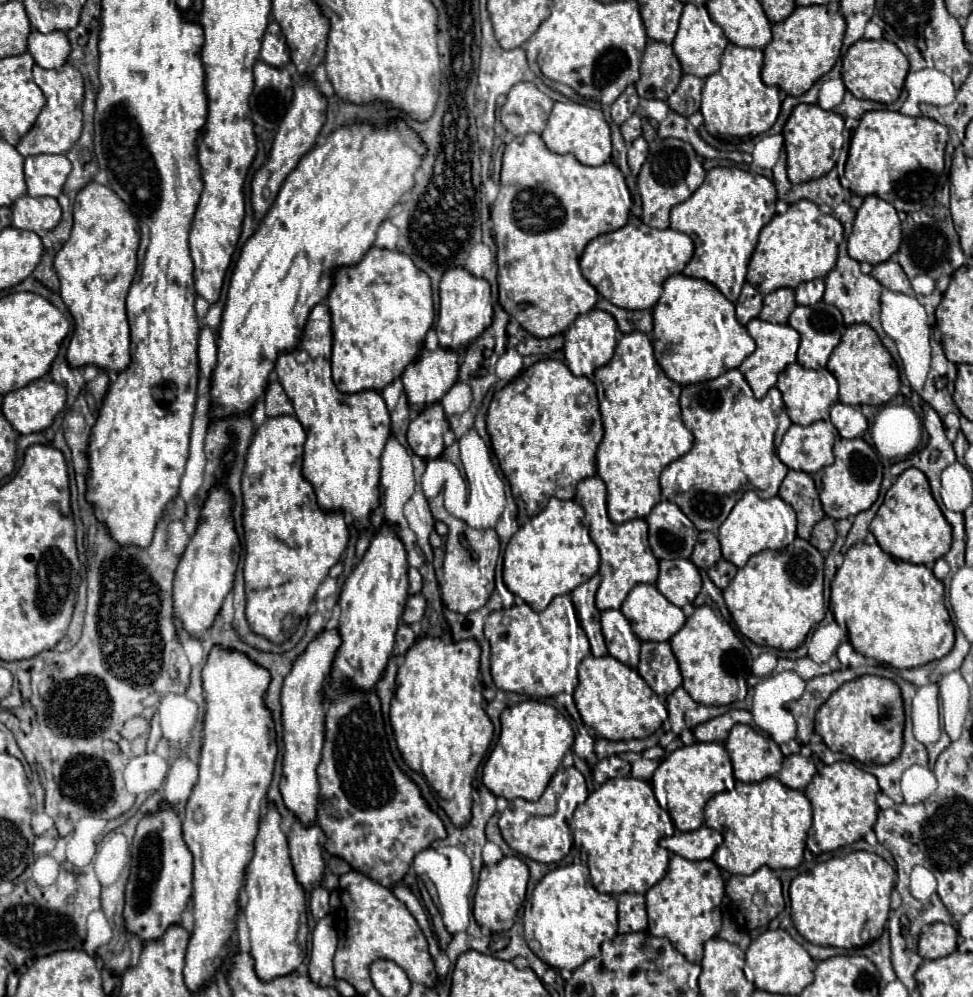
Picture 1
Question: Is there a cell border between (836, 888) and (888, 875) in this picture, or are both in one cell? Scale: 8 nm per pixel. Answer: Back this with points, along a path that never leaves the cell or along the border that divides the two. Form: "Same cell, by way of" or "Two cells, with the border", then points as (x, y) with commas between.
Same cell, by way of (882, 883)

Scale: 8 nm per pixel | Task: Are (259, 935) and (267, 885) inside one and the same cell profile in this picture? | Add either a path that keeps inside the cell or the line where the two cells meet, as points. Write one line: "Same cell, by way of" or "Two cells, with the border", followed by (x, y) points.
Same cell, by way of (265, 910)

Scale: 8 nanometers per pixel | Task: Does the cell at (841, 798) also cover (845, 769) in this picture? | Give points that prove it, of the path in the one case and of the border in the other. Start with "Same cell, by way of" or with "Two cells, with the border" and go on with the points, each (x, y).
Same cell, by way of (849, 776)

